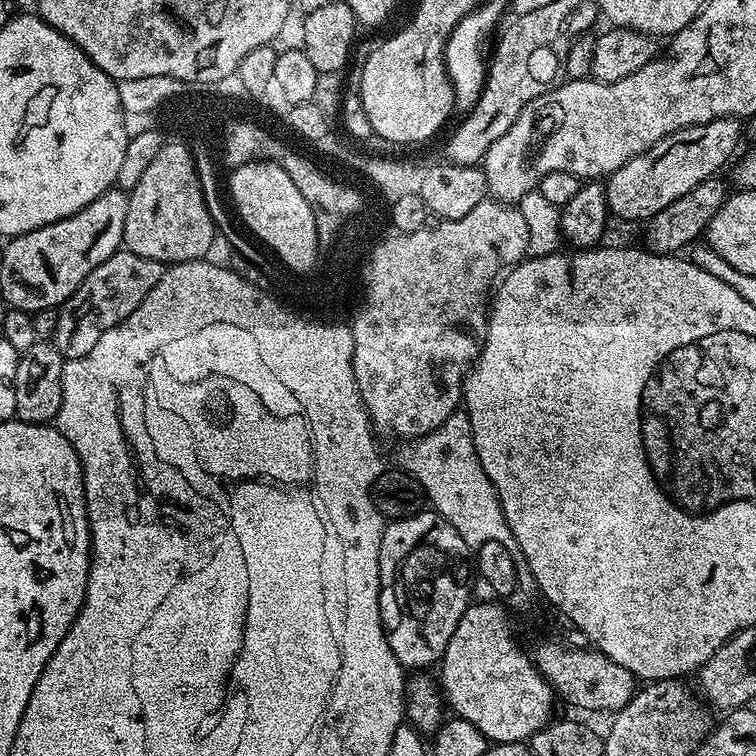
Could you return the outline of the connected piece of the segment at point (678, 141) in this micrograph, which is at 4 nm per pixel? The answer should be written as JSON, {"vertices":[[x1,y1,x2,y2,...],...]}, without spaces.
{"vertices":[[727,116,705,124,679,128,674,134,662,138,662,142,630,158,626,166,607,177,611,215,625,222,651,220,654,214,658,214,658,210,666,210,670,202,682,198,682,194,690,194,690,190,694,190,694,186,698,186,703,180,713,179,719,173,716,171,728,159,731,161,737,155,736,147,740,144,740,136,742,140,741,121]]}

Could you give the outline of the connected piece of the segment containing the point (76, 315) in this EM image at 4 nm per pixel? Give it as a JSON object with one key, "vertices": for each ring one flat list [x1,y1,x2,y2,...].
{"vertices":[[127,250,115,252,106,258,102,266,86,274,82,286,78,286,78,290,74,290,74,294,70,294,70,298,60,305,54,337,56,349,65,360,90,354,91,348,98,343,98,338,102,338,102,334,106,334,106,330,118,326,127,316,134,314,134,310,138,310,146,294,150,294,150,290,162,282,165,271,166,266,162,262,154,262,154,258,142,258]]}

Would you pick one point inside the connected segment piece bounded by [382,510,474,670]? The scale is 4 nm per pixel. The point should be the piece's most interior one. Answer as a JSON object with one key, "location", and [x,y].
{"location":[421,645]}

